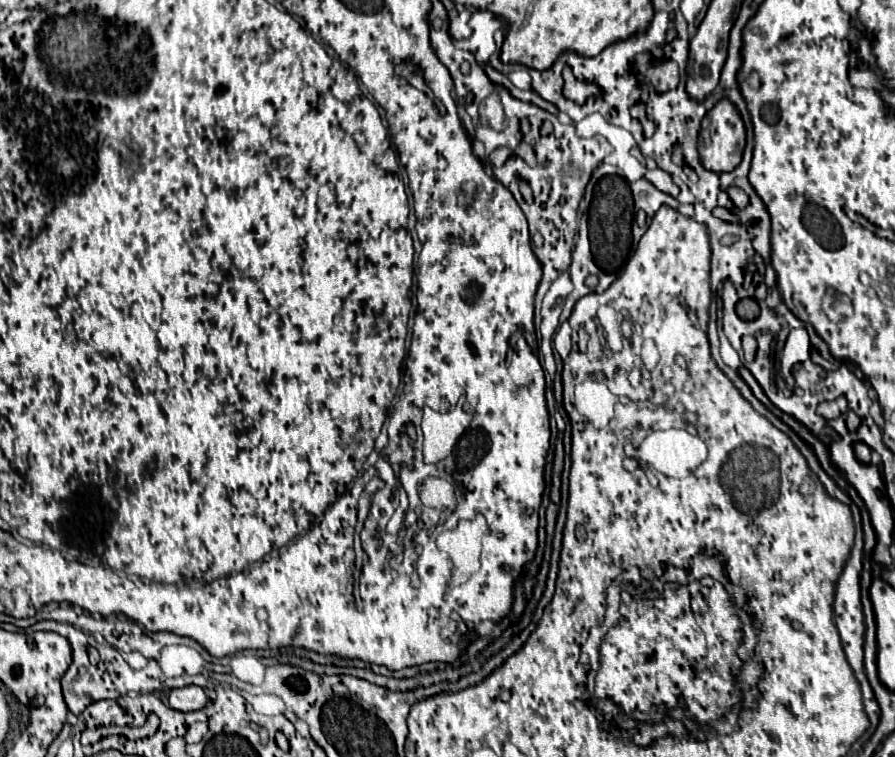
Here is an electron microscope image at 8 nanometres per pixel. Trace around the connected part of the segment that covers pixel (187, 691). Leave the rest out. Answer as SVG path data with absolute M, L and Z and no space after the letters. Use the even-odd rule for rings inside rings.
M185 686L185 688L175 688L169 694L169 706L179 712L193 712L201 710L207 704L205 690L199 686Z

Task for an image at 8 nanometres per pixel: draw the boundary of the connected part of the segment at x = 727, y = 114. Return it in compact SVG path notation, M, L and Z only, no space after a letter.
M721 100L715 104L713 110L709 110L701 122L701 132L699 132L699 158L705 170L711 172L731 172L739 166L743 158L743 148L745 148L745 126L743 120L739 118L739 112L735 106L731 106L729 100Z

